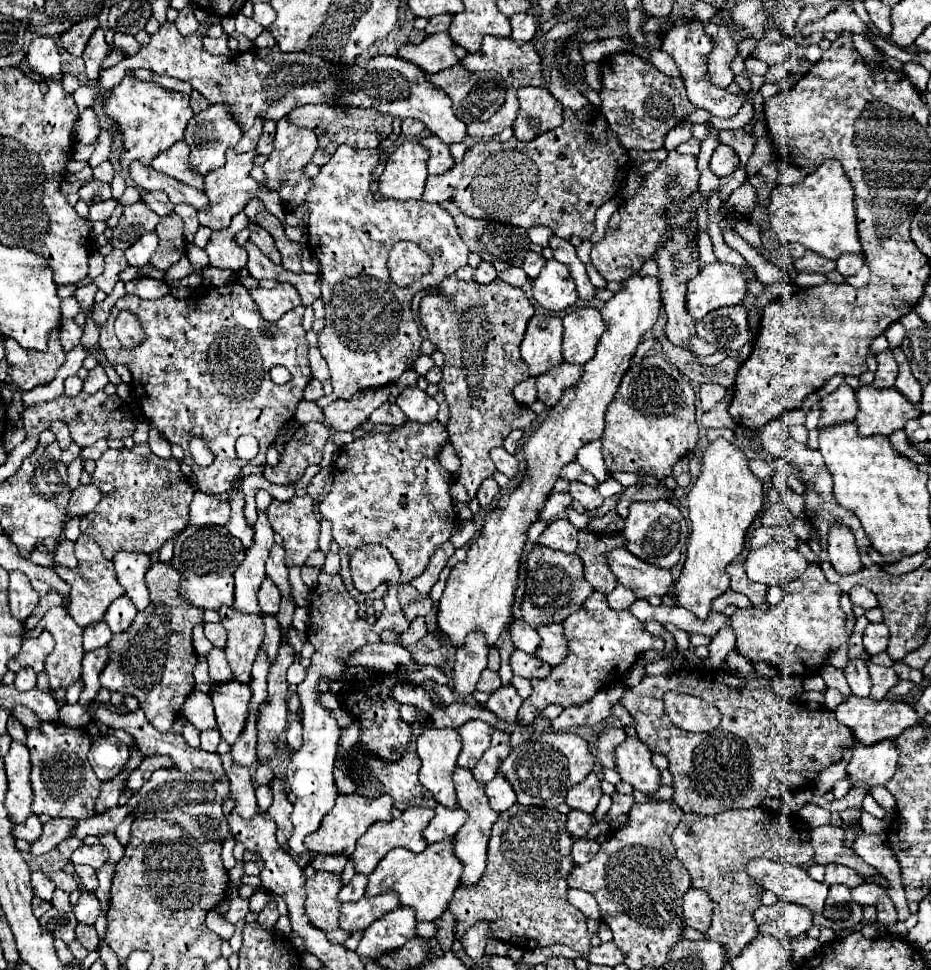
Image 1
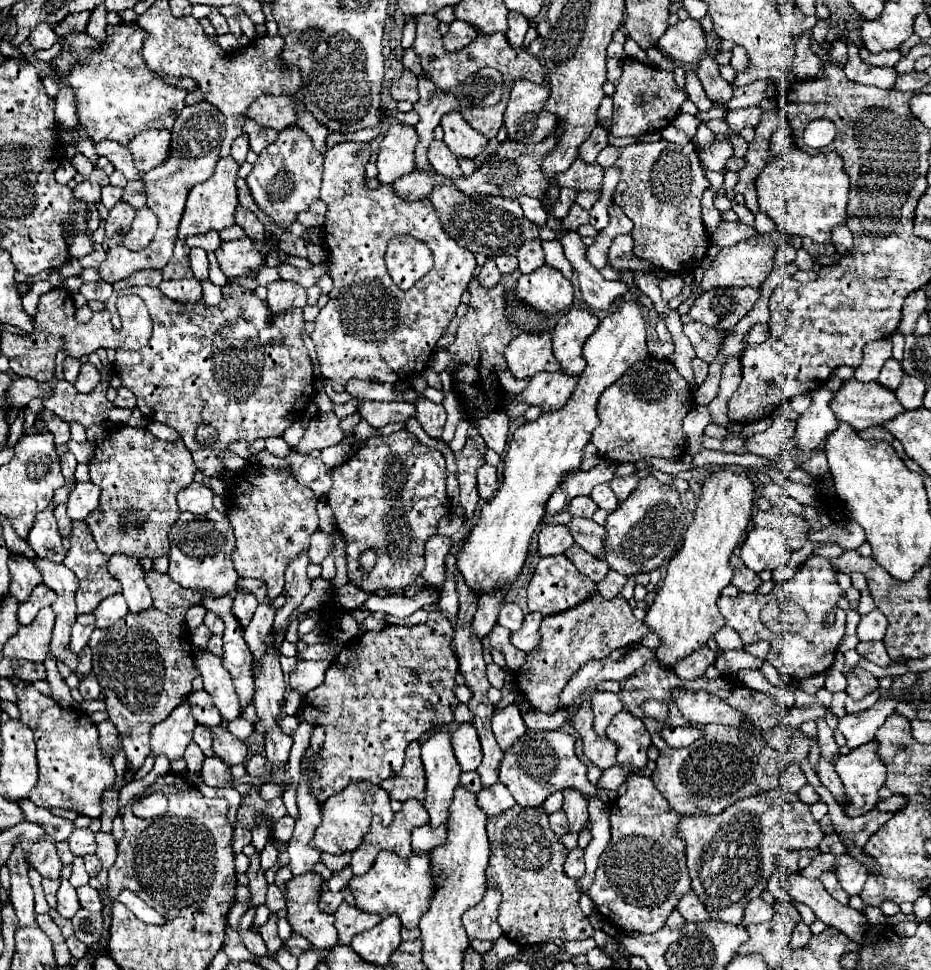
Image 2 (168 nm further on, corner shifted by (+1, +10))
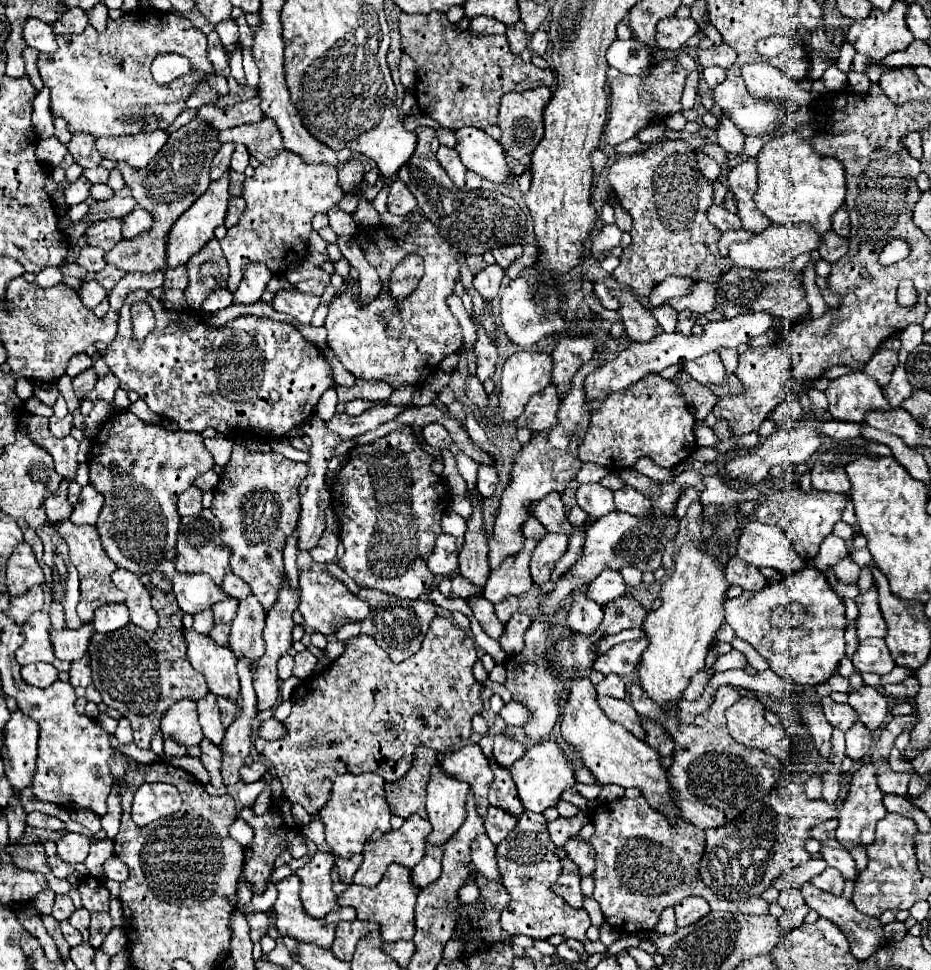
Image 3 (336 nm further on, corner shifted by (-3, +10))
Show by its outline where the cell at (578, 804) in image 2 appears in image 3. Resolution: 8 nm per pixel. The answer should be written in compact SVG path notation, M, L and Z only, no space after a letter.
M571 836L565 844L567 858L571 858L579 866L579 874L587 876L595 870L595 850L591 848L591 842L579 836Z

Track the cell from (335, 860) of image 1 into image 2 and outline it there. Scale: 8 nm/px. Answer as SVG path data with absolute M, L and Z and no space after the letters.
M347 852L347 854L343 854L343 856L331 856L331 854L323 854L321 856L321 862L335 874L335 872L339 872L339 870L343 870L345 866L349 866L351 864L351 852Z

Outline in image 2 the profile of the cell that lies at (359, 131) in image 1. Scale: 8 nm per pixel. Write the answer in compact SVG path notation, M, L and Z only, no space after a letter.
M259 96L245 112L245 118L255 120L265 128L283 130L295 124L295 110L293 98L289 96Z

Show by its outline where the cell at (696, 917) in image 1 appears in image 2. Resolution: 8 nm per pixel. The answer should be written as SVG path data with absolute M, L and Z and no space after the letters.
M687 892L687 896L683 896L677 904L677 910L681 912L681 916L687 920L687 922L703 922L707 920L707 910L705 906L701 904L701 900L695 896L695 892Z

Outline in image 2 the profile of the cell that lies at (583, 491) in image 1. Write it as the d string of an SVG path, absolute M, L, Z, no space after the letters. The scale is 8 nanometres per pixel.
M599 484L599 486L595 486L591 498L593 498L593 502L595 502L599 508L605 508L605 510L617 510L617 508L619 508L619 500L617 500L617 496L613 494L613 490L609 488L609 484Z

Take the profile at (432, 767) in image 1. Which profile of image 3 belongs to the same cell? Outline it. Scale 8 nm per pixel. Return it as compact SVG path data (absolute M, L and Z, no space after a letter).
M437 762L431 768L431 778L427 784L427 814L433 824L433 832L427 836L429 844L447 842L463 824L465 798L469 792L469 784L459 782L459 778L451 778Z

